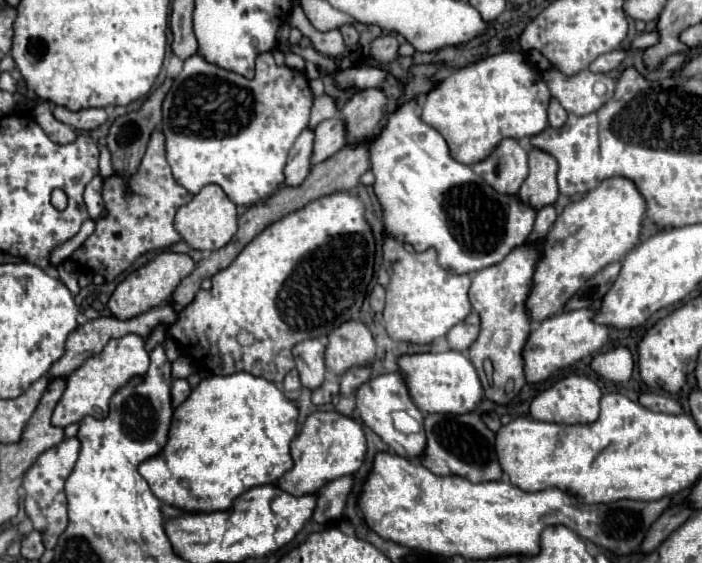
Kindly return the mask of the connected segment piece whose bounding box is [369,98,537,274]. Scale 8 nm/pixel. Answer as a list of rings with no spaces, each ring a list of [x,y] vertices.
[[[411,98],[411,102],[403,102],[403,106],[395,106],[393,110],[387,106],[383,126],[369,144],[369,162],[371,172],[375,174],[373,192],[383,210],[385,230],[399,242],[411,244],[415,252],[437,248],[439,264],[445,270],[453,270],[455,274],[469,274],[493,266],[501,262],[513,248],[521,246],[533,230],[537,210],[521,202],[519,196],[499,196],[499,192],[495,192],[489,184],[483,186],[483,178],[479,178],[471,166],[453,160],[447,152],[443,136],[419,118],[415,98]]]

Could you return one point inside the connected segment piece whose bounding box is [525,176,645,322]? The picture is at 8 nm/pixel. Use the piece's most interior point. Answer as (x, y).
(602, 227)

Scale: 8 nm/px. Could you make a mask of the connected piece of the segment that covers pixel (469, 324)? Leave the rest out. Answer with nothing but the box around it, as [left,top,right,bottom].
[447,312,479,352]

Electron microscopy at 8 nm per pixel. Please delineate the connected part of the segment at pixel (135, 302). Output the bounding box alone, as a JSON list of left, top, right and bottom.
[109,252,195,320]

